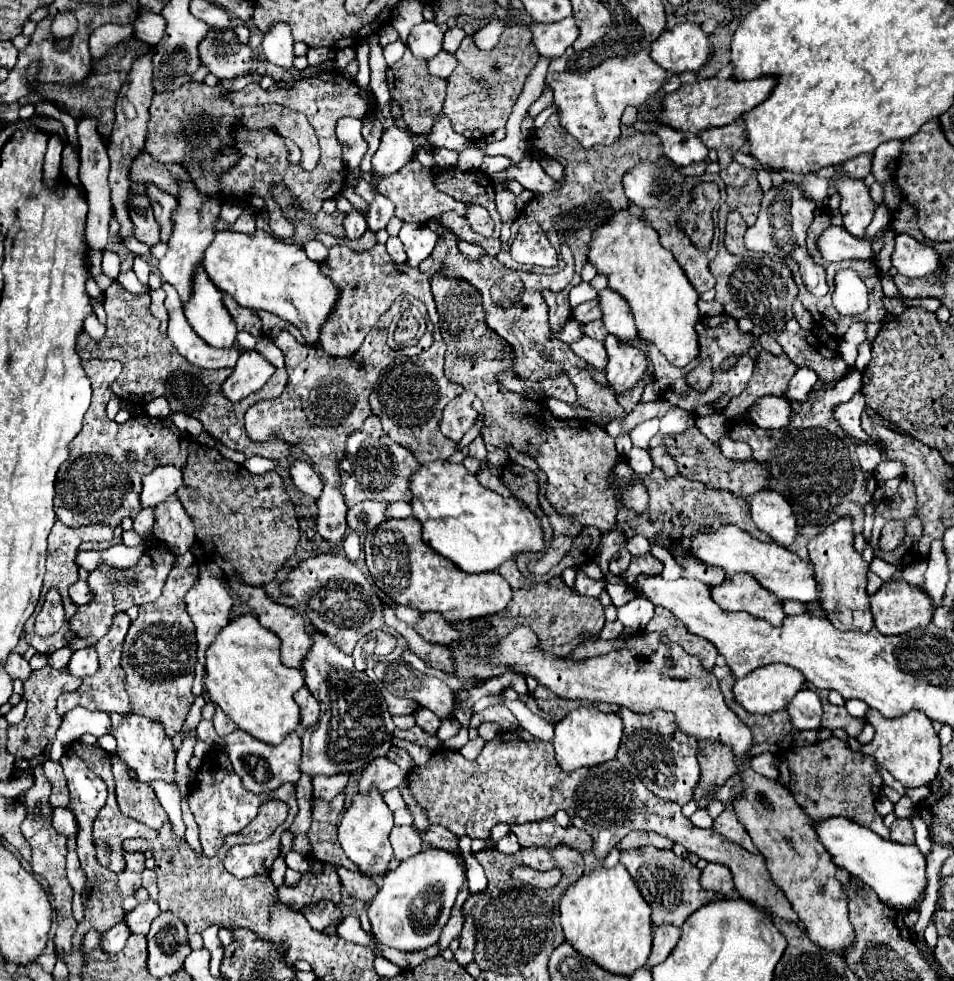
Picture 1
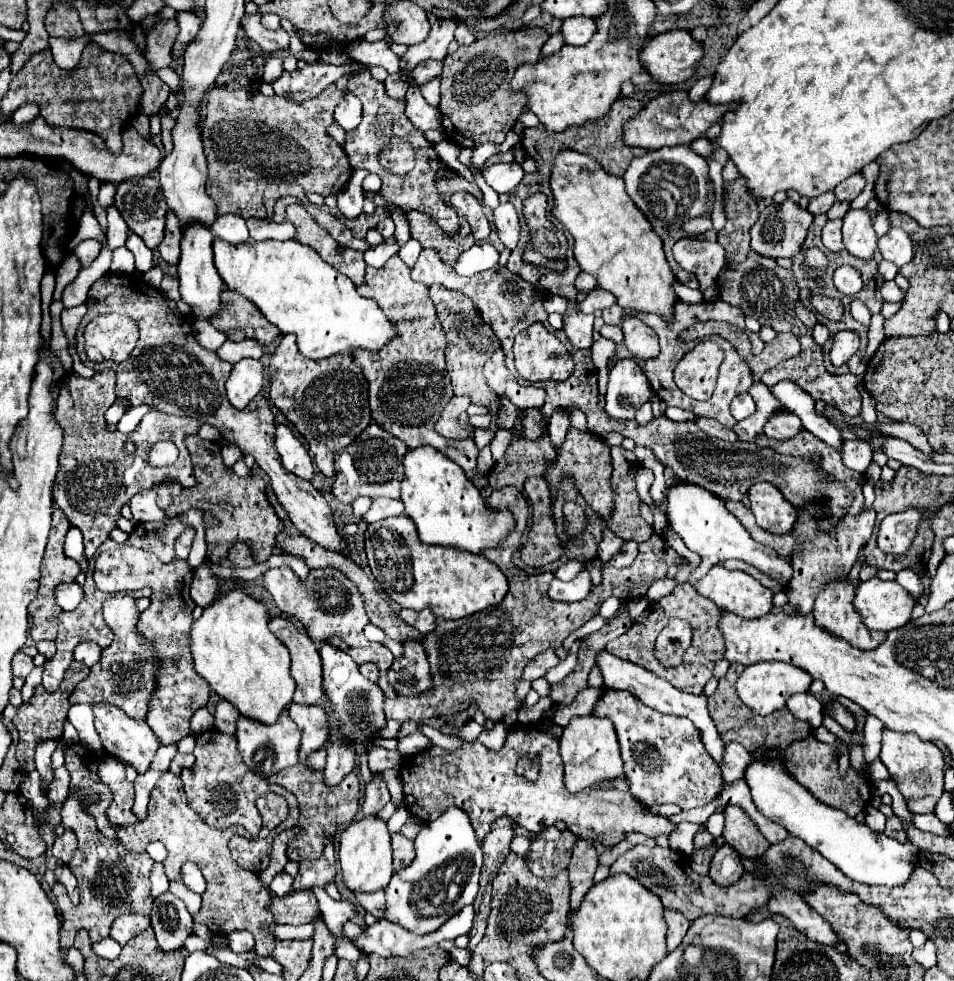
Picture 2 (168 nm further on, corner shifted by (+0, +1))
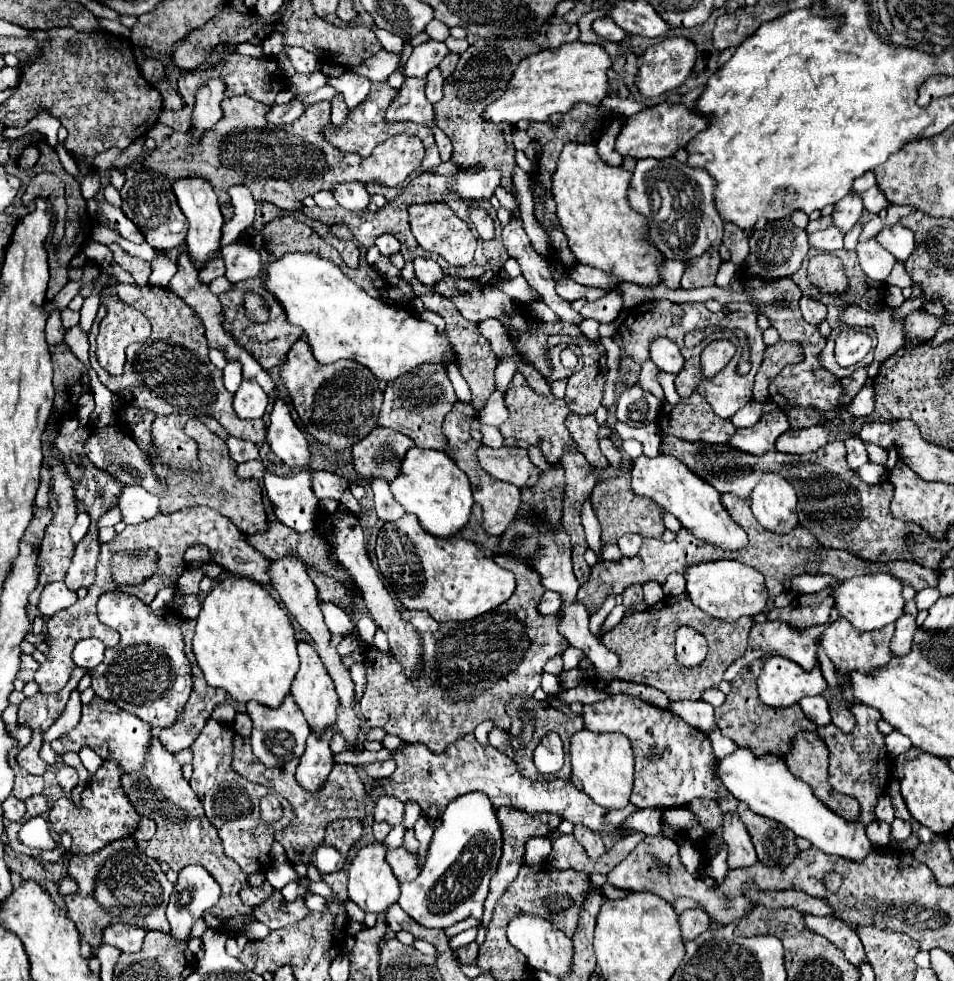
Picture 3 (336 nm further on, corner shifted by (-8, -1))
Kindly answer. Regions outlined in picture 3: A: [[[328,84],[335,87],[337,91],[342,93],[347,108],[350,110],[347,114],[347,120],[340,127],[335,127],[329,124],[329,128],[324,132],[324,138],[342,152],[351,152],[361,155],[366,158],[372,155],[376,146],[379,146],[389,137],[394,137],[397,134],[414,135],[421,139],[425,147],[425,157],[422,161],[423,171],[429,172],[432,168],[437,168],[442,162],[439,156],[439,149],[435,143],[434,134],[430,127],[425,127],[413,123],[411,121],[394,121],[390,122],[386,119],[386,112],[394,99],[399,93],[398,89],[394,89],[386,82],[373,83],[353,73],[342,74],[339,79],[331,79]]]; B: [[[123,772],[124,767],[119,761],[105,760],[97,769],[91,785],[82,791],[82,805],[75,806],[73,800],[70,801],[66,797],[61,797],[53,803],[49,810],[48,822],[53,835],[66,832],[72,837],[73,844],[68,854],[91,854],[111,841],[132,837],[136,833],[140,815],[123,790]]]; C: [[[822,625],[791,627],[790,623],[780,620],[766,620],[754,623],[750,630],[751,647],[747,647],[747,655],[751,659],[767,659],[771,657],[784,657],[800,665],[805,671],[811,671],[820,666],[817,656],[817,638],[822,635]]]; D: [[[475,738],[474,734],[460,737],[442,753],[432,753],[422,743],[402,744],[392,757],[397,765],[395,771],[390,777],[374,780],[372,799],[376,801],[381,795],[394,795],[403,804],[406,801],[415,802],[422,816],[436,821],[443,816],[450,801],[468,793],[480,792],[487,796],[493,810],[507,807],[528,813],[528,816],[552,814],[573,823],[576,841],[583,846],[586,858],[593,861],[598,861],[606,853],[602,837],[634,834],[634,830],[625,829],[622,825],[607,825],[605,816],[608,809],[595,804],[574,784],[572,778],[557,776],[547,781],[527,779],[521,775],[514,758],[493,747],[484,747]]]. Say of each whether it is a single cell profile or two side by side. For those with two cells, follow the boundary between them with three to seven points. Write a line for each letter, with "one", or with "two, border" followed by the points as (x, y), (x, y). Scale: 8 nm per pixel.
A: two, border (372, 84), (362, 102), (350, 110)
B: one
C: one
D: two, border (574, 826), (576, 824), (585, 825), (592, 832), (602, 836)

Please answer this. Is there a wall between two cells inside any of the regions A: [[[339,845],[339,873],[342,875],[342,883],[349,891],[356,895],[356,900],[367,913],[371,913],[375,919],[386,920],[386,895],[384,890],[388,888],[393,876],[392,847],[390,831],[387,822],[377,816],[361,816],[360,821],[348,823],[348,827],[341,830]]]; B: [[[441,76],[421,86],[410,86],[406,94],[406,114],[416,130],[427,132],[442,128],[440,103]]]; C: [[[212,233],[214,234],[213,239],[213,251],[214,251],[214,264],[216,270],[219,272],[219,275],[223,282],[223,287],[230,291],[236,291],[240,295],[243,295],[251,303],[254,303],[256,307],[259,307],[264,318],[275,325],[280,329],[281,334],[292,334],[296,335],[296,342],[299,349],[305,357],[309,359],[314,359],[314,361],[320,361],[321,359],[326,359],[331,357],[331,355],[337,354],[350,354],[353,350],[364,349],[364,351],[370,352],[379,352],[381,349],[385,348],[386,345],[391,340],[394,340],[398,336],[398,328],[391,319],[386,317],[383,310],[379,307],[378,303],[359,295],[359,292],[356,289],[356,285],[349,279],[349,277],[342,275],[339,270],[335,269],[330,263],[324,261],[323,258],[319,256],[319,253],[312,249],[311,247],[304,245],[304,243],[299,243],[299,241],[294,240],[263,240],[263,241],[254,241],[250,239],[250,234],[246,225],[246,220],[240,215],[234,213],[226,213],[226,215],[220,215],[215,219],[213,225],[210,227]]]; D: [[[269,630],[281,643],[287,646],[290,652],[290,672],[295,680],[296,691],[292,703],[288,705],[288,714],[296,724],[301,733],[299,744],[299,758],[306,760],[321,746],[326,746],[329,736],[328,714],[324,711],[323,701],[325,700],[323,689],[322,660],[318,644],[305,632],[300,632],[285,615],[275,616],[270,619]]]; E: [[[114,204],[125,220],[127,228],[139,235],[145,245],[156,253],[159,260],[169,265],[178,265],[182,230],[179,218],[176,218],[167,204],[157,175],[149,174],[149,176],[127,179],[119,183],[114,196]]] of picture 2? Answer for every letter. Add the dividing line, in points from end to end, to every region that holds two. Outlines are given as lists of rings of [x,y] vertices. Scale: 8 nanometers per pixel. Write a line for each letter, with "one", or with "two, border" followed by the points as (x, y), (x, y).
A: two, border (383, 890), (377, 889), (373, 892), (357, 892), (355, 894)
B: two, border (420, 86), (419, 90), (422, 96), (437, 108)
C: two, border (214, 237), (219, 236), (231, 243), (240, 243), (249, 238)
D: two, border (292, 702), (307, 704), (322, 704)
E: two, border (169, 209), (165, 218), (164, 237), (158, 244), (156, 252)

